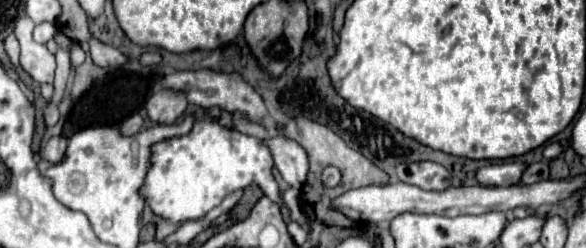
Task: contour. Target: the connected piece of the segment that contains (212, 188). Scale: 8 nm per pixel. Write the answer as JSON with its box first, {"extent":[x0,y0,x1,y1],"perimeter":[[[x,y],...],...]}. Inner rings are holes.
{"extent":[140,121,283,221],"perimeter":[[[196,121],[188,135],[152,147],[152,167],[140,193],[156,215],[170,221],[202,219],[226,195],[250,183],[260,185],[268,199],[283,205],[282,195],[272,177],[272,165],[272,155],[260,139],[242,135],[240,131],[228,131],[220,127],[218,121]]]}

